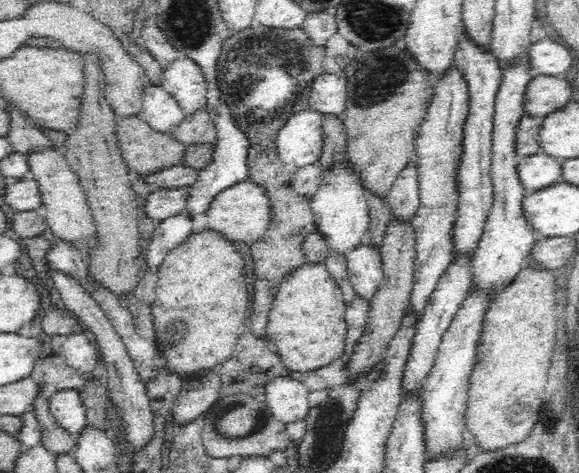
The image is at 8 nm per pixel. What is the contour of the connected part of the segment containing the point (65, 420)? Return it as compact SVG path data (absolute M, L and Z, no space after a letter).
M75 389L57 391L48 400L48 406L62 432L80 433L87 426L86 408L80 391Z

